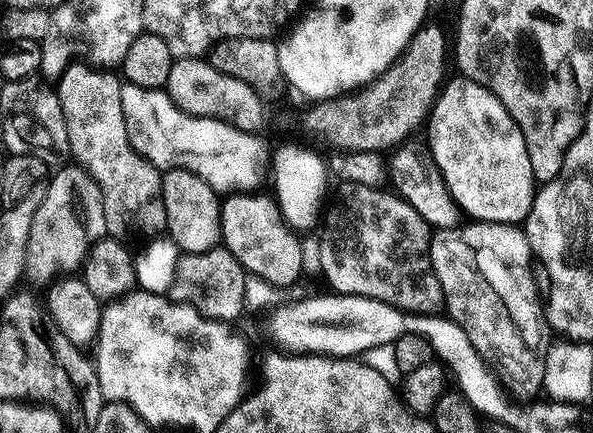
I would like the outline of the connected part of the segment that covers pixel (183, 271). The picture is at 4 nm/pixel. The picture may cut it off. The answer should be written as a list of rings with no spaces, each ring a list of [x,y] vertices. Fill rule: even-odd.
[[[216,248],[209,252],[183,254],[173,276],[169,297],[172,302],[182,302],[185,306],[191,306],[205,318],[231,324],[239,313],[244,313],[243,301],[248,277],[242,264],[227,249]]]

